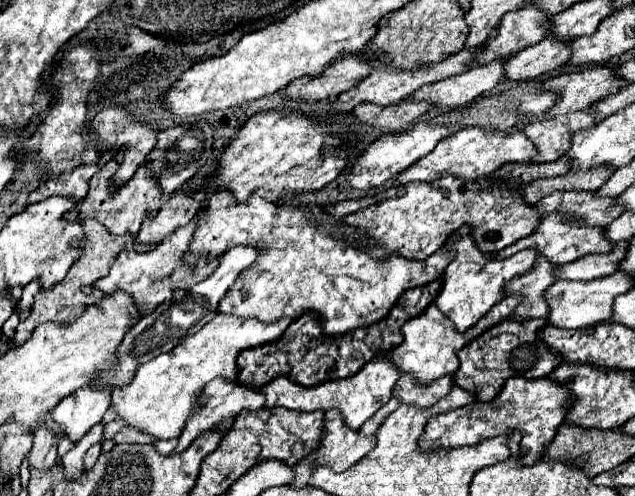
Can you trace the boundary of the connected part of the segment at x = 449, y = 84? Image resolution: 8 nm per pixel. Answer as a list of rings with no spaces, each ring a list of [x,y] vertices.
[[[504,58],[494,60],[486,66],[474,66],[462,74],[450,76],[442,82],[428,84],[418,88],[414,94],[408,96],[408,100],[414,102],[430,102],[440,108],[458,108],[470,104],[476,96],[490,92],[504,76]]]

